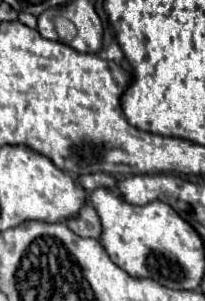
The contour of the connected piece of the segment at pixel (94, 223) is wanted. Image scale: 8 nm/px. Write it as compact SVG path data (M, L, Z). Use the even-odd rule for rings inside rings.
M88 204L84 206L84 210L80 212L78 218L72 218L68 220L68 226L74 234L82 236L82 238L94 238L94 240L100 240L102 236L102 224L98 220L98 214L96 210Z

